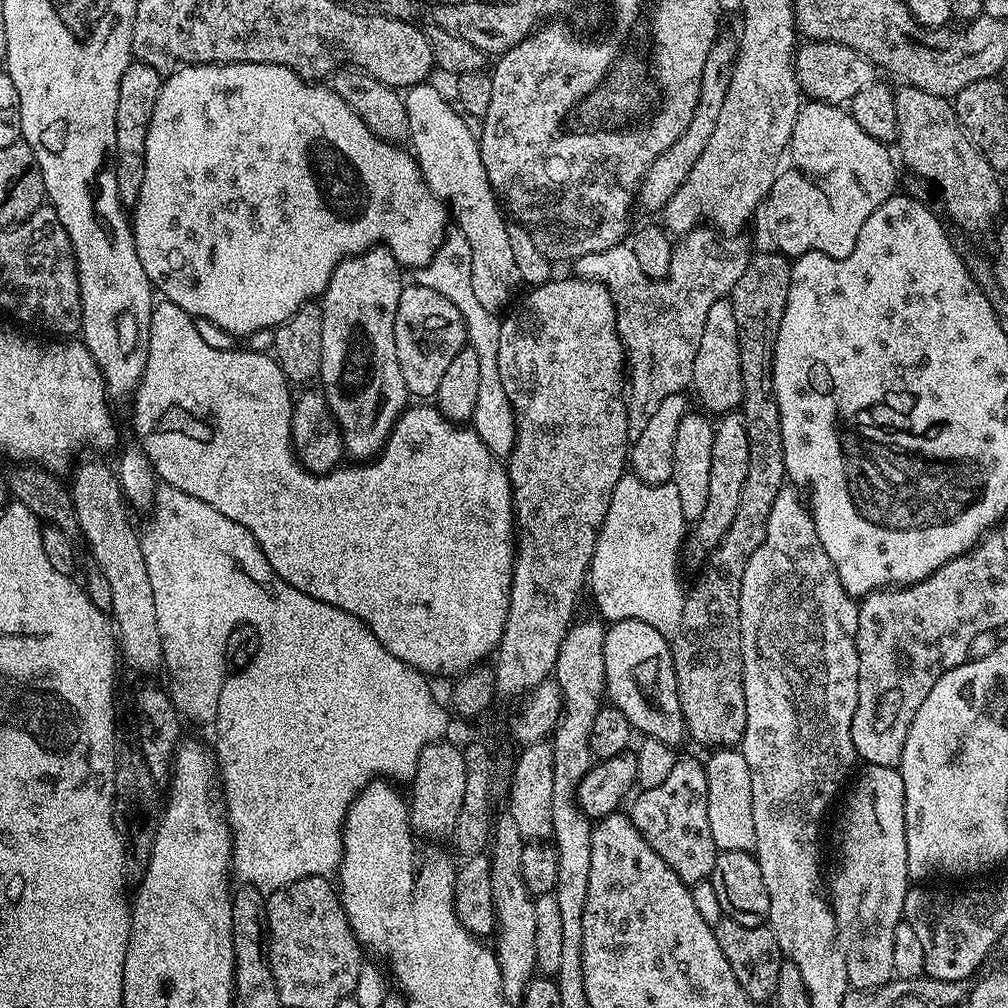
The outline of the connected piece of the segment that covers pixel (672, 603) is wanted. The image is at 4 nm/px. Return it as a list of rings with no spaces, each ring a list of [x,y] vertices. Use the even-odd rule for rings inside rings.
[[[625,474],[614,486],[606,522],[598,534],[587,583],[596,599],[596,608],[605,621],[636,618],[654,626],[658,634],[672,637],[682,622],[686,595],[680,585],[680,547],[686,544],[686,521],[678,499],[678,486],[647,484]]]

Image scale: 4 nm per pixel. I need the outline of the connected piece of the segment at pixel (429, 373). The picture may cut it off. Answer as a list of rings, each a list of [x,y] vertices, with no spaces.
[[[412,282],[401,291],[396,315],[396,349],[398,366],[402,366],[406,386],[413,397],[435,397],[438,382],[452,358],[462,347],[462,321],[460,312],[452,303],[426,286]]]

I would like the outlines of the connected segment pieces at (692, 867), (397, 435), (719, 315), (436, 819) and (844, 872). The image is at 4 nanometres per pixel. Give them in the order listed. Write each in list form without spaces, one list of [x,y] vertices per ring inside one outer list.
[[[677,759],[674,770],[670,770],[663,782],[637,791],[635,796],[630,809],[632,824],[656,851],[658,858],[662,858],[662,862],[678,874],[683,884],[697,886],[703,880],[705,883],[714,870],[718,849],[710,834],[708,779],[704,764],[696,760]]]
[[[161,299],[153,307],[150,322],[150,342],[146,370],[142,374],[140,384],[131,397],[132,428],[136,431],[139,443],[152,463],[153,470],[163,483],[174,486],[186,494],[194,494],[194,498],[202,498],[218,514],[226,514],[226,518],[234,518],[242,526],[246,526],[259,542],[268,565],[272,567],[279,579],[292,586],[299,586],[302,594],[310,594],[310,598],[318,598],[326,602],[329,609],[337,613],[345,612],[358,618],[362,624],[402,662],[424,673],[428,678],[433,676],[459,677],[470,668],[483,665],[484,660],[495,653],[502,638],[502,630],[506,626],[506,614],[510,606],[510,586],[512,585],[512,563],[516,560],[514,543],[514,517],[512,514],[512,483],[508,477],[507,467],[497,457],[486,450],[486,446],[478,438],[471,427],[461,426],[447,420],[436,407],[404,409],[392,432],[388,436],[387,454],[381,454],[371,462],[356,462],[347,468],[341,466],[333,472],[315,476],[300,465],[300,459],[292,449],[292,405],[294,392],[287,378],[282,374],[278,362],[267,352],[254,352],[240,349],[240,346],[228,349],[214,349],[202,342],[201,335],[195,329],[193,317],[176,304]]]
[[[731,299],[714,302],[714,306],[710,306],[706,313],[706,326],[702,326],[702,342],[698,342],[698,354],[694,354],[694,374],[690,388],[691,391],[696,391],[701,404],[699,407],[705,413],[723,414],[735,412],[741,407],[743,388],[739,366],[738,322],[734,322]]]
[[[447,739],[437,740],[436,743],[426,746],[422,754],[418,754],[418,766],[412,775],[410,787],[410,819],[412,831],[417,837],[429,836],[432,840],[440,840],[443,836],[451,837],[456,831],[456,819],[462,810],[462,798],[466,798],[466,758],[461,745],[448,744]]]
[[[869,764],[863,770],[860,777],[855,777],[856,785],[854,780],[847,789],[840,865],[832,881],[829,884],[827,881],[826,892],[836,919],[836,938],[844,951],[849,985],[853,989],[874,989],[894,976],[894,930],[902,922],[910,877],[906,866],[904,787],[899,767]]]

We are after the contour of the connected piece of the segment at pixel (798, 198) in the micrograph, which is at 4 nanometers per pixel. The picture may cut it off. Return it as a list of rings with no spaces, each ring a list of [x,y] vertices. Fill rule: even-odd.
[[[824,101],[805,103],[791,134],[788,160],[792,162],[792,168],[783,169],[777,176],[764,204],[764,222],[770,228],[776,248],[790,258],[808,252],[848,258],[857,245],[858,234],[867,218],[897,189],[896,166],[889,151],[891,149],[887,145],[866,134],[847,109]]]

